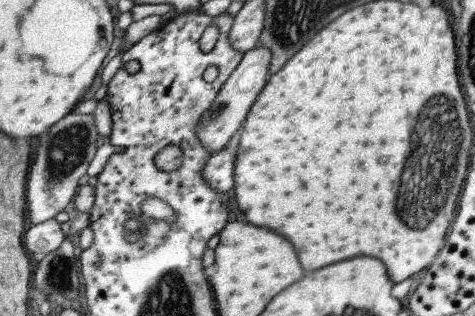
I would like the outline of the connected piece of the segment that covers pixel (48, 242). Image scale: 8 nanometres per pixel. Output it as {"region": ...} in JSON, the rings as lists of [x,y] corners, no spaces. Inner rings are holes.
{"region":[[[55,219],[31,226],[23,236],[26,251],[44,255],[58,249],[64,239],[65,235],[62,232],[61,224]]]}

